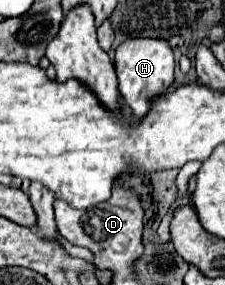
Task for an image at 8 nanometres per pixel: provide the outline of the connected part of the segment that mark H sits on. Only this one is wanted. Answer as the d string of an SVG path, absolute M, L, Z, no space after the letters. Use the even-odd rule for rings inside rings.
M135 37L135 39L125 39L115 49L115 71L119 79L119 91L135 117L143 117L149 109L149 101L155 95L165 93L173 85L173 69L175 69L175 59L169 41Z

